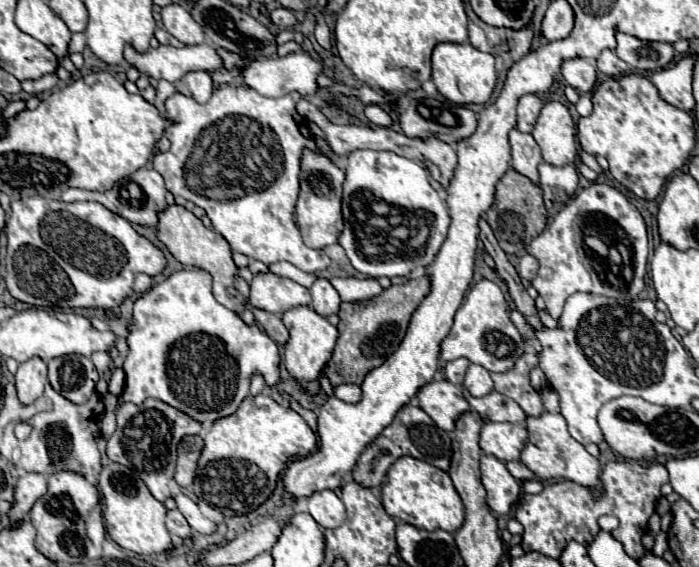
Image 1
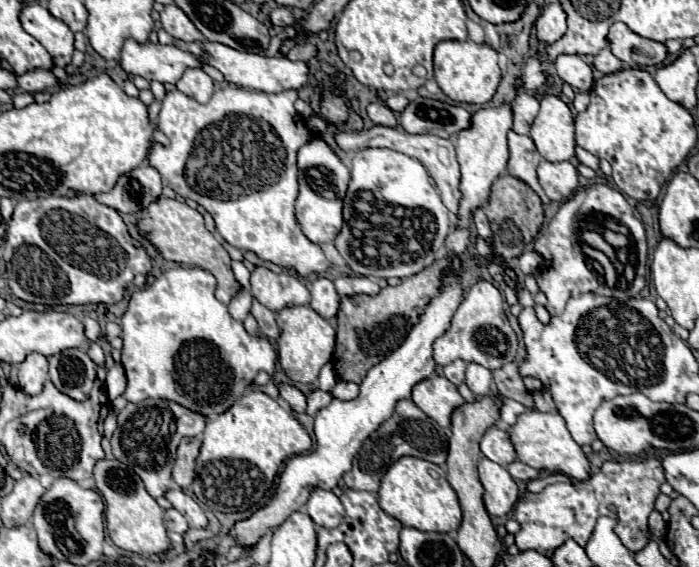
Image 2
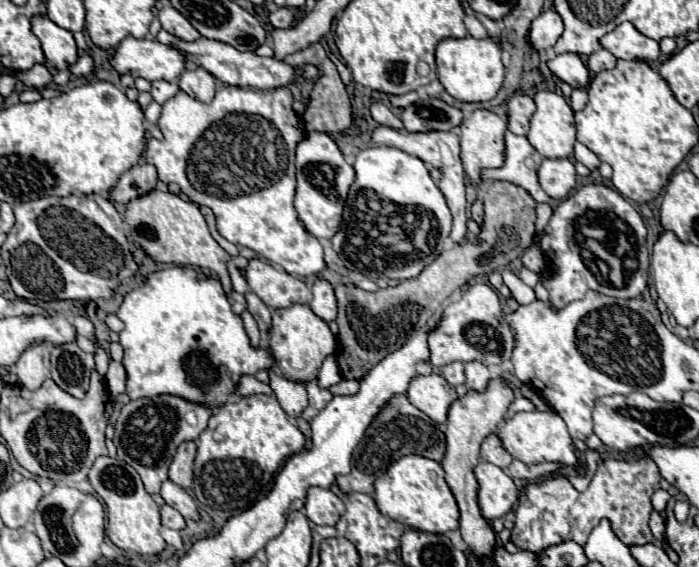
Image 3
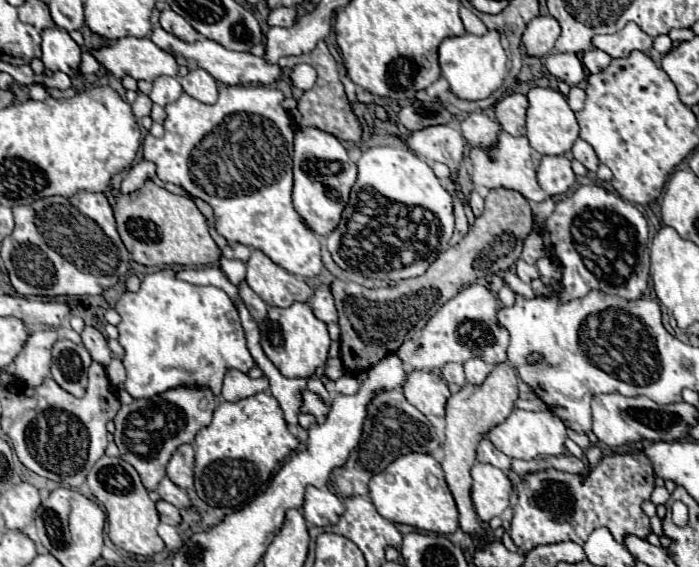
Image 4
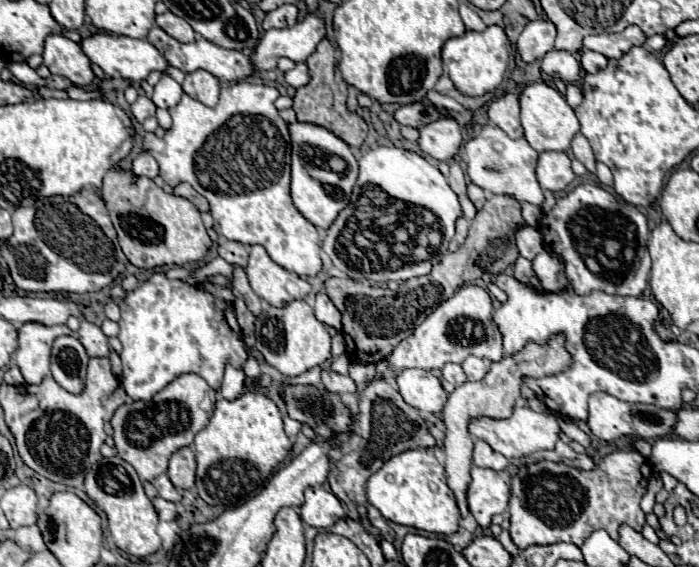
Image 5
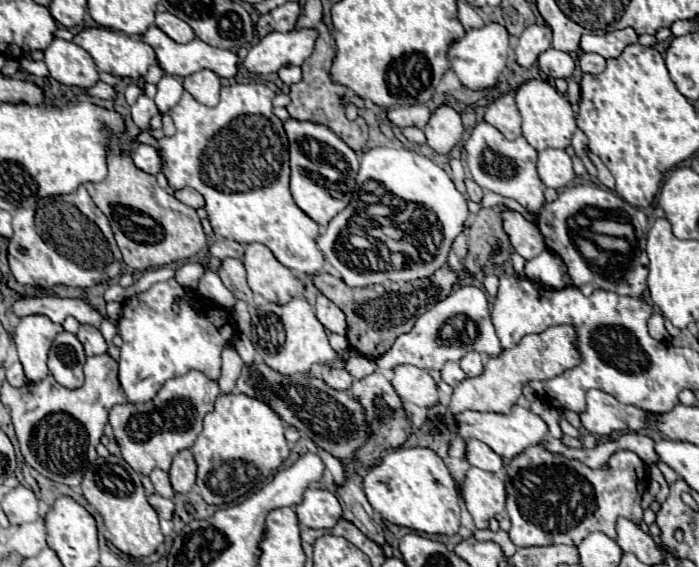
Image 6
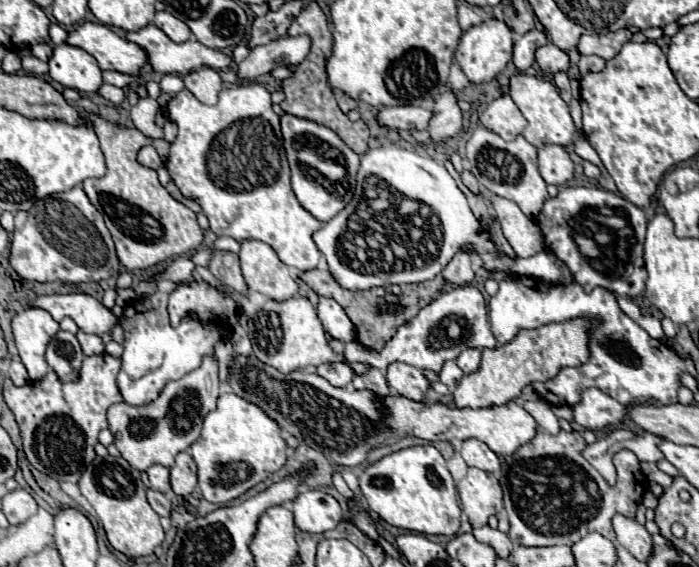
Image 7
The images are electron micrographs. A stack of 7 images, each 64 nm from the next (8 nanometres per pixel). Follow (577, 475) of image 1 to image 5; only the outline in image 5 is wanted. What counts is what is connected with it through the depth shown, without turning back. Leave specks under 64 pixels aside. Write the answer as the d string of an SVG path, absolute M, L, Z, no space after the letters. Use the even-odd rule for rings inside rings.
M516 406L512 416L506 420L490 420L486 416L480 416L478 420L470 420L470 428L468 428L472 438L484 440L490 444L490 448L494 452L500 452L502 456L506 456L508 460L520 460L524 456L530 456L536 450L550 450L554 448L556 440L558 440L558 422L556 416L552 414L544 414L544 412L534 412L530 408L520 408Z

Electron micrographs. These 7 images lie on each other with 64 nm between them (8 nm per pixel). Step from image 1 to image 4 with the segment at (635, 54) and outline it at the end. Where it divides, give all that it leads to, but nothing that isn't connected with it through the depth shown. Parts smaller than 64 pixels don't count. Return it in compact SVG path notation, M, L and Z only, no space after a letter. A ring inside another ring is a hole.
M628 22L620 32L610 36L594 36L592 46L606 52L612 58L626 58L632 50L650 50L652 48L652 36L642 32L638 24Z

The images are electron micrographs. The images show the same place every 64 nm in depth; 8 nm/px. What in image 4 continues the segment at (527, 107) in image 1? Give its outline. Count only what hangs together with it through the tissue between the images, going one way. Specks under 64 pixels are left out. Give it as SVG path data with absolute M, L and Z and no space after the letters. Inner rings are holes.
M508 94L494 106L494 120L498 120L500 128L512 136L524 136L524 116L526 116L528 100L524 94Z

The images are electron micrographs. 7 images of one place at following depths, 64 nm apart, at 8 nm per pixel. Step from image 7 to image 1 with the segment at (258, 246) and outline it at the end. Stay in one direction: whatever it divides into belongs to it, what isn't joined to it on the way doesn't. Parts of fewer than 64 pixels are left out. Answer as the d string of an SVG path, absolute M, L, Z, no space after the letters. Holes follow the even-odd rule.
M272 272L254 274L250 282L250 302L256 308L282 314L294 306L308 306L310 292L290 278L280 278Z

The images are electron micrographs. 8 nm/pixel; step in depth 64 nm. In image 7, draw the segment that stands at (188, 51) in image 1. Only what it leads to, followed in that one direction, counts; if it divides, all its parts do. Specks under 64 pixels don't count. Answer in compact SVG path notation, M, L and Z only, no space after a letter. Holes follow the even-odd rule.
M94 22L78 24L74 30L68 32L66 42L92 54L102 70L138 74L140 66L146 64L146 54L140 46L126 42L104 24Z

